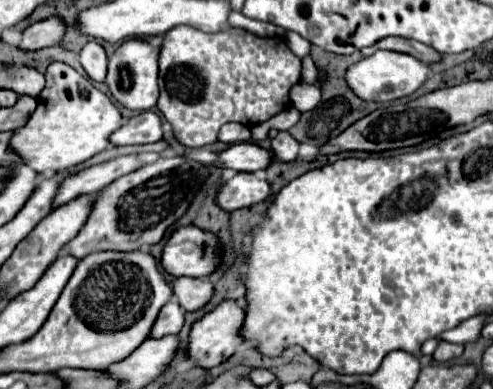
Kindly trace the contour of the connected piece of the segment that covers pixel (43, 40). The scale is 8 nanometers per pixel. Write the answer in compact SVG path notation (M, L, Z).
M50 17L50 19L38 21L24 31L20 49L36 51L42 47L58 45L62 41L62 37L66 35L66 31L68 31L68 25L60 17Z

